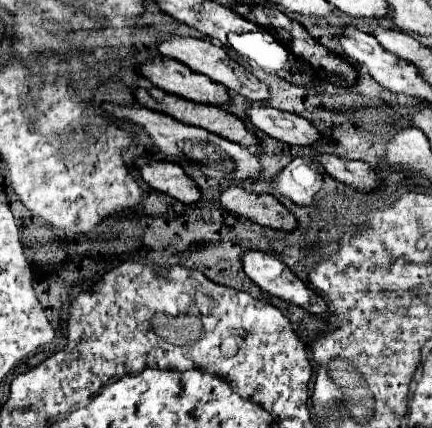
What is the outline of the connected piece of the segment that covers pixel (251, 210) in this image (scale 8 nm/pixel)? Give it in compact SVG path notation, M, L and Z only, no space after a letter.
M229 186L219 196L219 202L229 212L241 214L241 216L245 216L261 226L269 226L273 230L293 232L297 228L295 216L281 202L277 202L277 198L271 194L257 196L257 194L245 192L239 186Z

